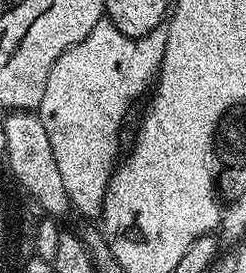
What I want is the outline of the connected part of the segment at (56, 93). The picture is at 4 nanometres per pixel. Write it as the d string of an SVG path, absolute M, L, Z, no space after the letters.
M105 19L96 24L94 31L90 31L82 43L74 43L62 51L54 67L50 67L50 79L46 79L46 95L42 95L38 116L42 127L46 127L46 136L54 151L54 163L58 163L58 172L62 174L62 184L66 187L72 209L84 217L99 218L104 212L106 187L118 161L116 152L120 149L120 128L123 127L136 96L156 80L160 64L166 55L167 34L167 24L163 24L154 27L154 31L144 37L127 37L118 31L118 27L114 27L112 21Z

